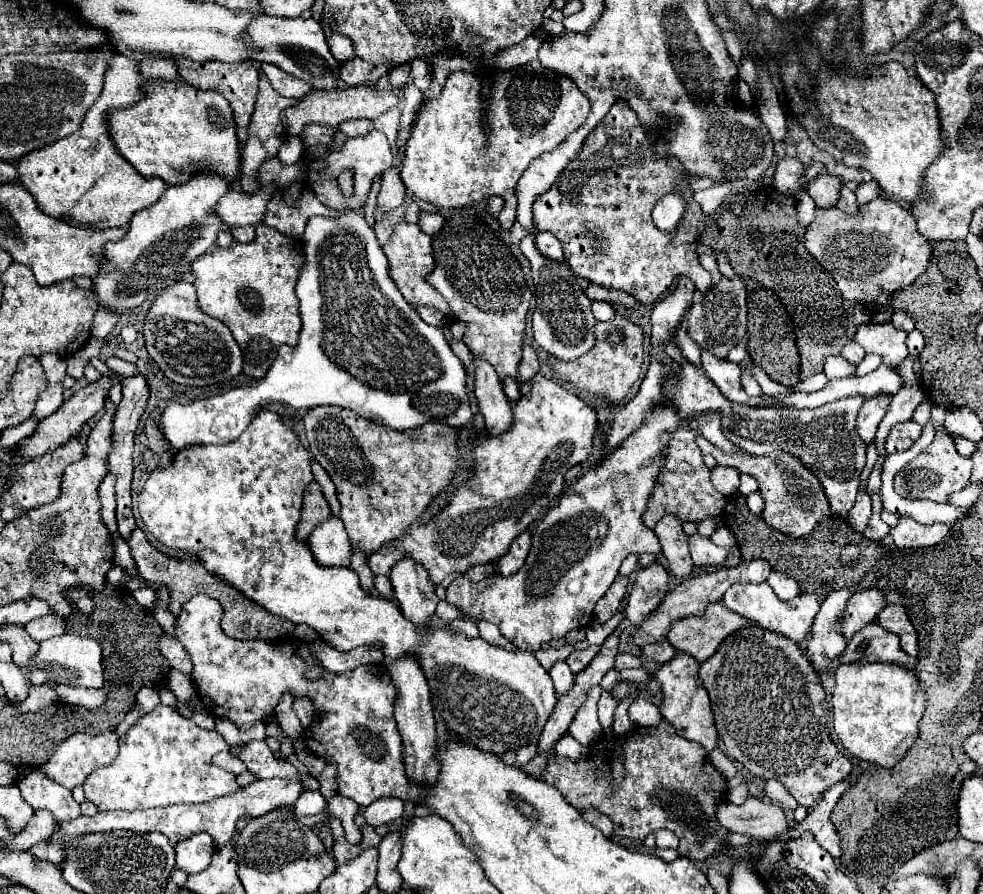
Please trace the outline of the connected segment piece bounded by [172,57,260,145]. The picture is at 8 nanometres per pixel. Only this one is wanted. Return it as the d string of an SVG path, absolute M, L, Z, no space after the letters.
M172 57L176 67L178 67L178 75L182 81L186 81L188 85L202 89L202 91L218 91L226 97L226 101L230 103L232 111L234 111L234 121L236 121L236 135L240 139L240 143L244 145L246 137L248 137L248 123L250 123L250 115L254 113L254 105L256 105L256 95L258 95L258 69L254 61L240 61L238 65L226 65L222 61L206 61L206 63L198 63L198 61L190 61L188 57Z

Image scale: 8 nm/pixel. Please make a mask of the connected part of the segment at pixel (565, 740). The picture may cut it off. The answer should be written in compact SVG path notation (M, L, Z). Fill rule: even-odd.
M566 733L566 735L556 743L554 751L556 751L556 755L564 755L564 757L568 757L568 759L572 759L572 761L580 761L580 759L584 759L584 757L588 755L590 749L584 747L584 745L580 745L570 733Z

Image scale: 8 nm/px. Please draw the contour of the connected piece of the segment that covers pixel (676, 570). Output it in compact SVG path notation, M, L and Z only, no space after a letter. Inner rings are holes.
M674 515L662 517L654 531L660 539L660 547L664 557L668 559L670 571L676 577L688 577L692 573L694 563L688 551L688 535L682 531L682 523L678 521L678 517Z

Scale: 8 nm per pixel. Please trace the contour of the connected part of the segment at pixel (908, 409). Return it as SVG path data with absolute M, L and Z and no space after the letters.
M918 385L916 387L902 387L894 395L894 401L890 403L890 409L888 409L886 417L878 425L878 447L884 447L888 431L890 431L892 425L896 425L898 421L912 419L914 407L918 407L922 401L924 401L924 393Z

